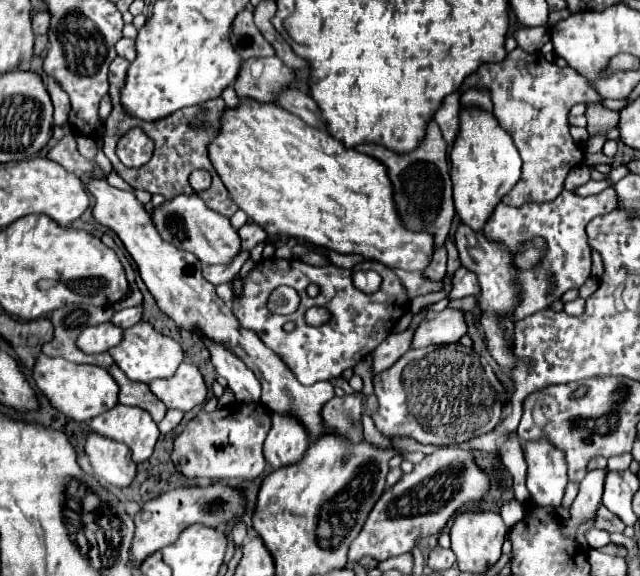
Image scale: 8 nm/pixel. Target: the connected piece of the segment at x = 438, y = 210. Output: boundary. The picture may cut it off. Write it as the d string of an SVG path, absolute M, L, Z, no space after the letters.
M431 119L427 123L425 137L421 139L421 143L405 155L399 155L383 145L357 145L355 149L379 159L387 167L395 189L395 203L403 223L415 231L429 231L431 235L435 235L435 245L443 245L447 233L451 231L455 207L453 207L453 189L447 167L447 143L441 135L439 125Z

